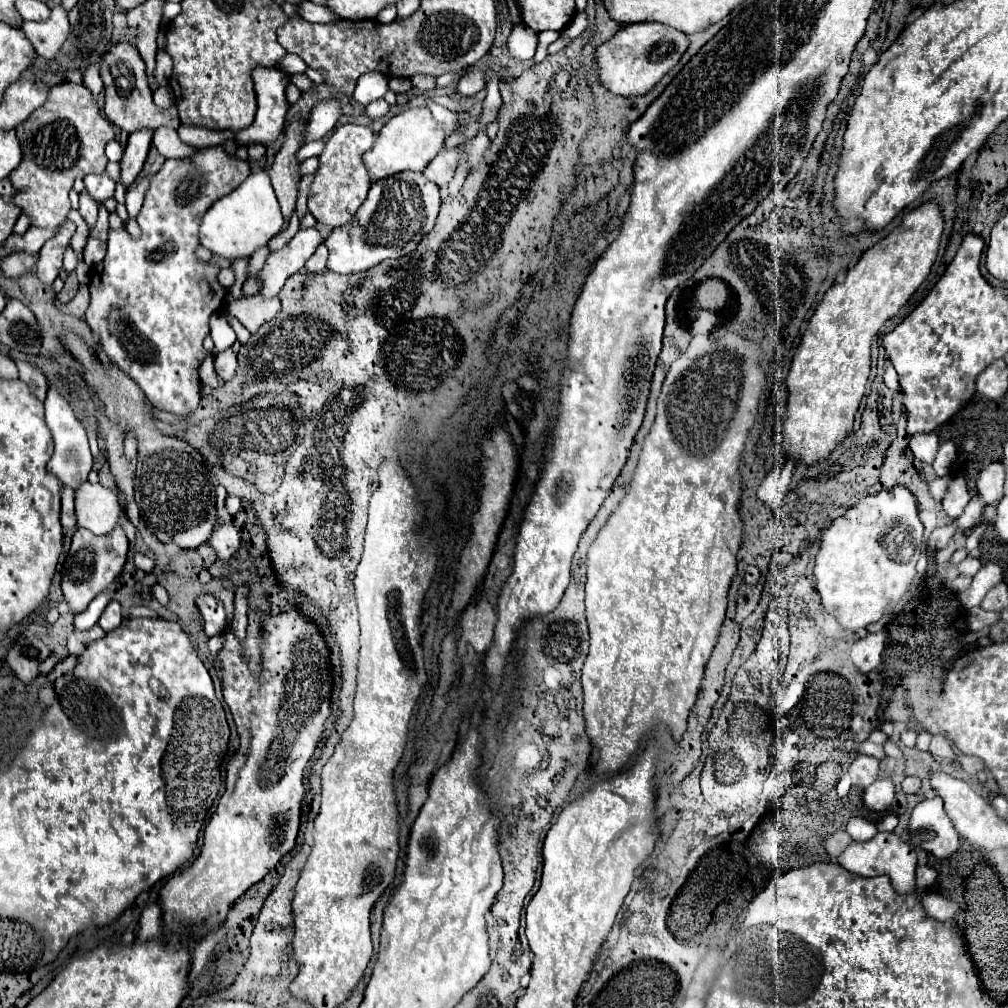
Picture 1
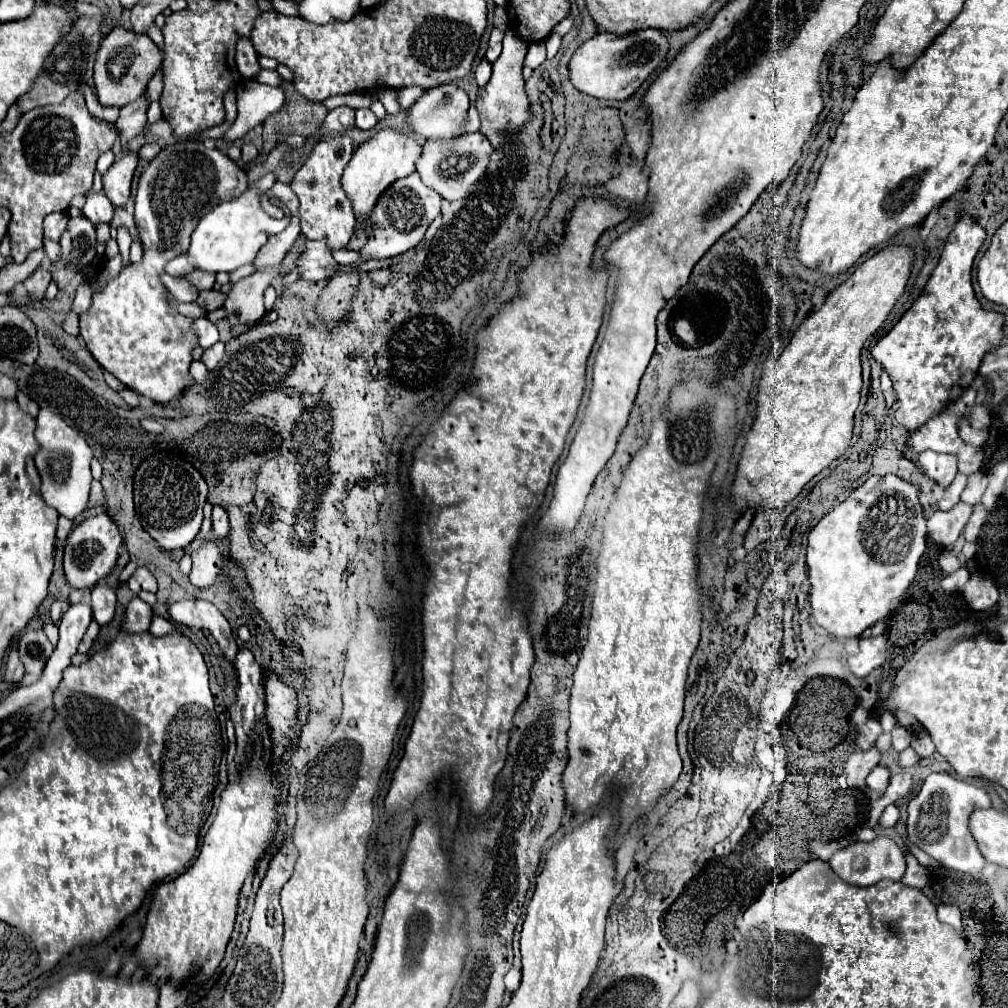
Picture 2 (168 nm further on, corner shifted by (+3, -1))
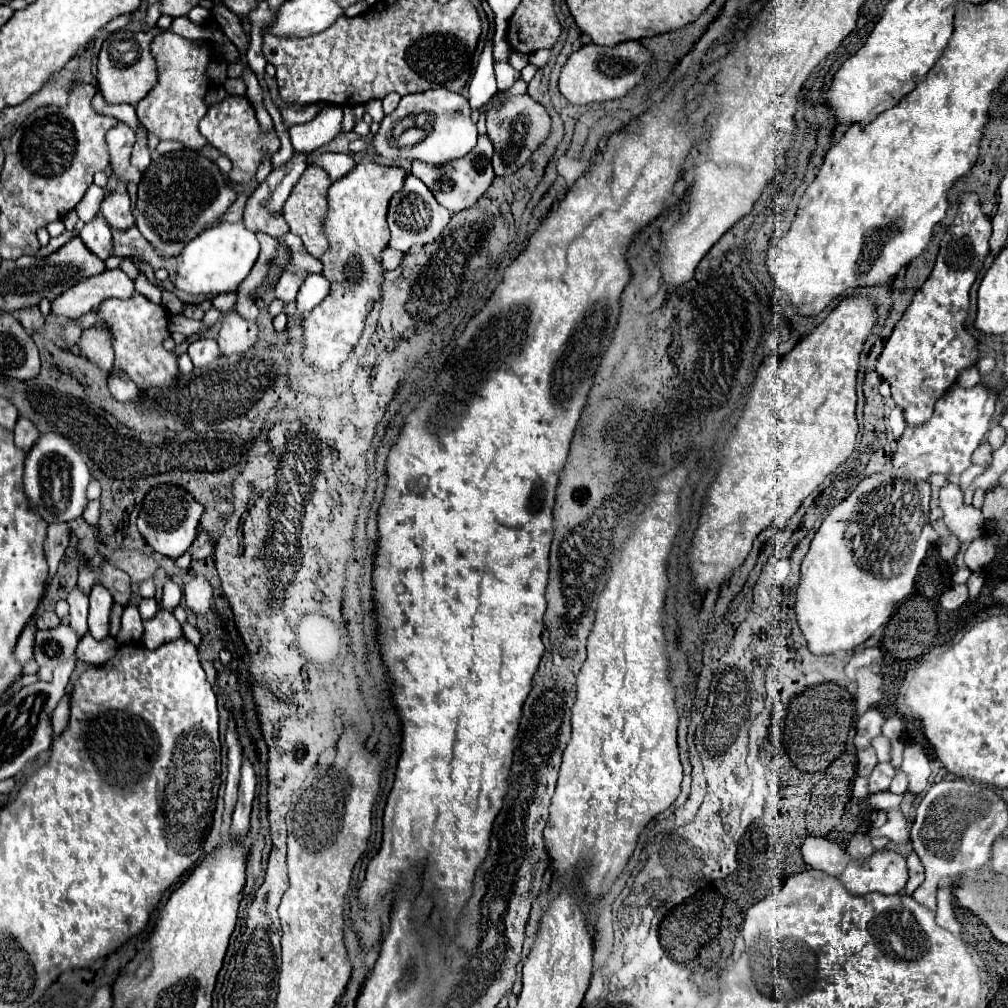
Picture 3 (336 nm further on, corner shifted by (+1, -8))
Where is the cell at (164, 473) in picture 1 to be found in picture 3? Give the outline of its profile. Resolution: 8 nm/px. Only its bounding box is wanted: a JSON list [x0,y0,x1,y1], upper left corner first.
[137,484,203,558]

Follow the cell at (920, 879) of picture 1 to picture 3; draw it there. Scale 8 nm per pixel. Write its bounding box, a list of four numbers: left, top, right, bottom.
[905,852,925,896]

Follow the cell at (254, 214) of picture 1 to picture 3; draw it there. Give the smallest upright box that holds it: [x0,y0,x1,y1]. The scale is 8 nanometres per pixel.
[173,222,259,294]

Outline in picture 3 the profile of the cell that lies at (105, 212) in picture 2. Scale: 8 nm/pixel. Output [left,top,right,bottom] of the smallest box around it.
[79,214,111,260]

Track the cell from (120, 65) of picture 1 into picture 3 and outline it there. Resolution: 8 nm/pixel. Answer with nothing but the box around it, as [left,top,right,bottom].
[97,30,157,106]

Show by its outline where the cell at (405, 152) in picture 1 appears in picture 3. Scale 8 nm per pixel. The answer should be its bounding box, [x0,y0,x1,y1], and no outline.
[303,158,407,370]

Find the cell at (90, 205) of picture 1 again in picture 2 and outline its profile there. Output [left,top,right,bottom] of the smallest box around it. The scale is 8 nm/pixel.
[49,217,95,289]

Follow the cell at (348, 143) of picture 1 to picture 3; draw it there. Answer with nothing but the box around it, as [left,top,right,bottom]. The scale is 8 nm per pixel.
[283,166,331,258]

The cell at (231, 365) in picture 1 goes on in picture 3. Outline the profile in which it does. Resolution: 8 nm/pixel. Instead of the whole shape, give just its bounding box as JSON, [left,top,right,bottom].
[187,338,221,368]

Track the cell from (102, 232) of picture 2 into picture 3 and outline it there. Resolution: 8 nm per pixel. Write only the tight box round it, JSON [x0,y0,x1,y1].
[113,226,177,272]

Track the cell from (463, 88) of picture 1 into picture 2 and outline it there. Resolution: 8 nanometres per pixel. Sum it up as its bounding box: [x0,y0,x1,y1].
[407,83,469,139]

